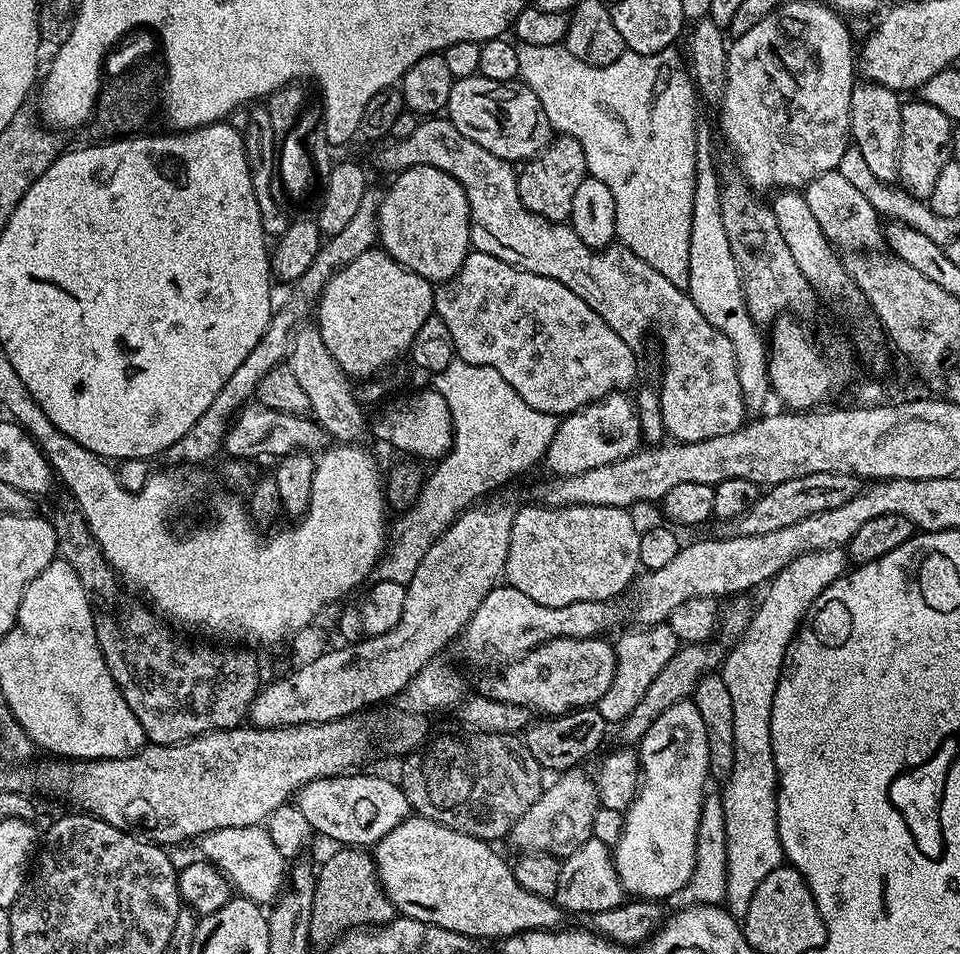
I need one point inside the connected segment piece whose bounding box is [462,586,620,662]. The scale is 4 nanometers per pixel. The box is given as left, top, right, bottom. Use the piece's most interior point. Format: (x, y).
(507, 624)

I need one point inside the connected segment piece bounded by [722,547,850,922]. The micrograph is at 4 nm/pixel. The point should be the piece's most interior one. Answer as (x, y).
(751, 667)

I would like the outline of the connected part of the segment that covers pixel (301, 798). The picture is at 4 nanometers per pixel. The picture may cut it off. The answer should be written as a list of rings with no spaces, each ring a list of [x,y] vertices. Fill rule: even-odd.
[[[341,774],[339,776],[323,776],[317,780],[312,780],[308,784],[302,785],[295,793],[294,803],[298,810],[302,810],[302,814],[306,814],[306,822],[310,822],[313,833],[325,836],[328,840],[337,840],[335,843],[340,846],[375,846],[380,839],[386,834],[390,834],[390,830],[394,830],[396,826],[401,824],[403,820],[409,816],[410,809],[408,807],[408,799],[406,794],[400,788],[399,783],[395,779],[387,780],[384,776],[356,776],[360,774]]]

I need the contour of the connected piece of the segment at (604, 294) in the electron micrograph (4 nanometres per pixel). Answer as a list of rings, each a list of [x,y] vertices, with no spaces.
[[[447,118],[421,119],[418,130],[414,130],[410,138],[392,140],[384,146],[380,152],[380,164],[389,168],[392,174],[399,174],[414,166],[434,166],[460,183],[462,190],[466,190],[466,202],[470,206],[470,238],[475,251],[494,254],[494,258],[510,266],[562,282],[562,286],[574,290],[574,294],[578,294],[578,298],[582,298],[582,302],[586,302],[590,310],[597,312],[602,322],[606,322],[606,326],[610,326],[610,330],[614,330],[614,334],[618,334],[622,342],[636,346],[651,328],[656,331],[660,348],[664,351],[664,373],[660,376],[660,382],[658,381],[662,422],[665,423],[667,435],[673,441],[693,444],[718,438],[722,434],[730,434],[744,427],[746,405],[742,382],[738,380],[738,362],[734,358],[734,346],[730,346],[730,338],[726,338],[722,330],[710,326],[710,322],[702,318],[698,306],[694,306],[685,289],[674,286],[670,278],[654,270],[654,266],[642,262],[638,254],[634,254],[619,242],[613,242],[603,250],[590,249],[586,242],[582,242],[582,238],[578,238],[571,223],[553,222],[526,210],[518,194],[517,169],[506,160],[495,157],[482,146],[478,146],[477,142],[466,138]]]

